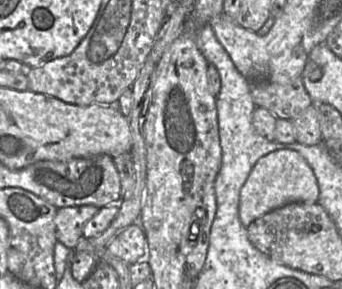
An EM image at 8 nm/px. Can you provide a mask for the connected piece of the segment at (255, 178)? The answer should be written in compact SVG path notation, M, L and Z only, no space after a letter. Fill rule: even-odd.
M279 149L261 157L240 191L239 218L244 227L255 219L289 203L316 203L319 187L313 170L297 151Z

